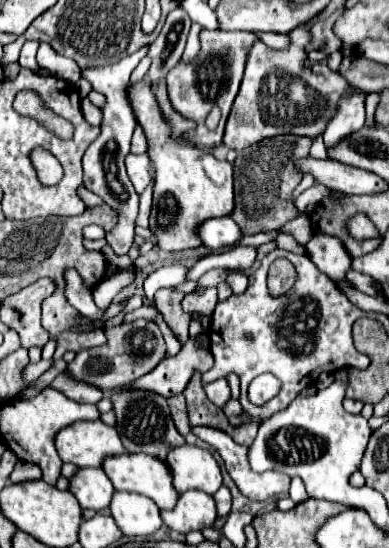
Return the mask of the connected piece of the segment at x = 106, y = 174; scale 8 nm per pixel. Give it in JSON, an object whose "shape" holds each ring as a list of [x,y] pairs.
{"shape":[[[150,46],[140,48],[138,52],[126,56],[124,60],[110,64],[110,66],[100,66],[100,68],[84,68],[82,78],[86,78],[96,92],[102,92],[106,96],[106,104],[102,106],[102,122],[100,122],[100,134],[98,138],[88,146],[84,152],[84,186],[100,196],[114,212],[118,212],[118,222],[116,226],[106,232],[106,242],[112,246],[116,256],[128,254],[132,242],[134,242],[134,226],[136,226],[136,216],[138,216],[138,194],[134,186],[128,180],[126,168],[124,168],[124,158],[130,154],[132,132],[136,128],[136,120],[132,116],[130,102],[126,98],[126,84],[130,80],[132,70],[138,66],[138,62],[148,54]]]}

